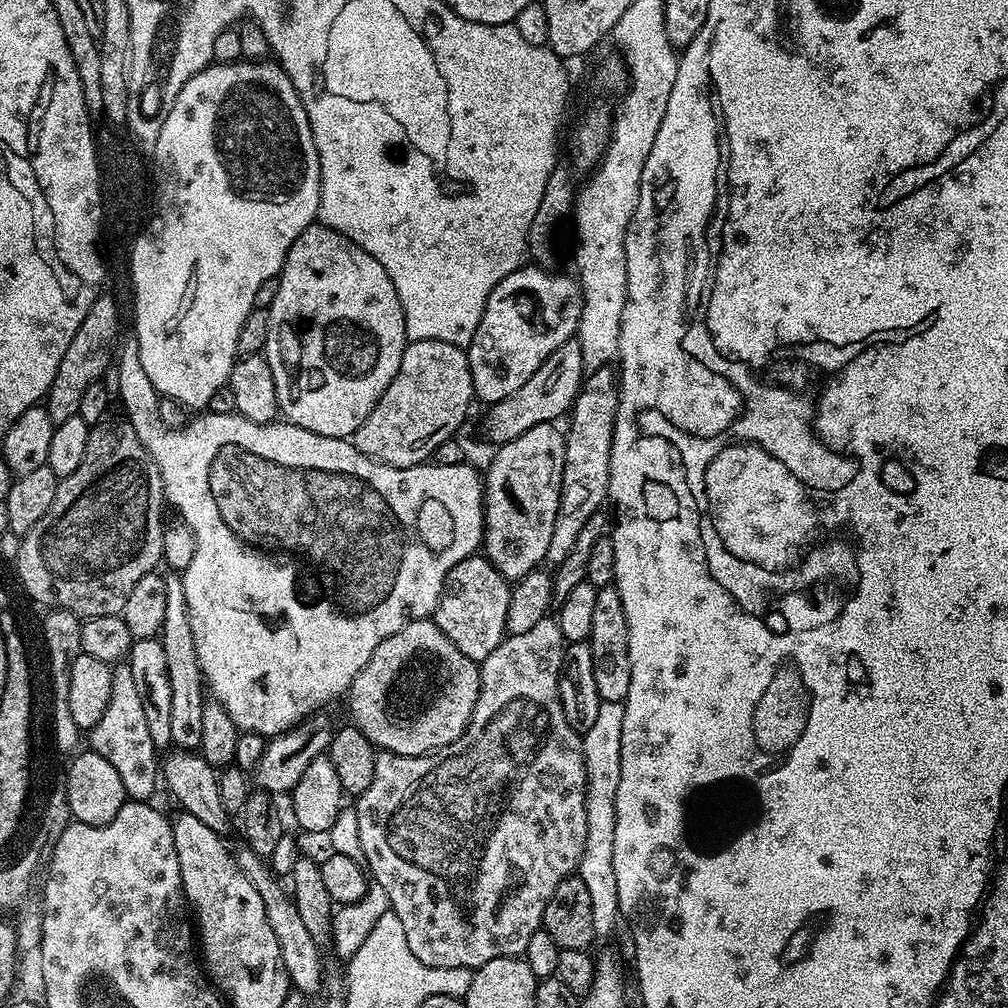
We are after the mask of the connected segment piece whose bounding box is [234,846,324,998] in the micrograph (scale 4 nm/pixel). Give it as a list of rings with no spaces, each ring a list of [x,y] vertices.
[[[240,846],[235,849],[234,855],[242,874],[250,878],[250,886],[258,890],[262,898],[262,906],[266,906],[266,920],[270,922],[270,928],[274,930],[274,938],[278,938],[278,950],[282,950],[282,962],[288,975],[288,983],[295,991],[303,992],[305,997],[312,998],[312,995],[320,988],[324,980],[324,966],[320,962],[321,945],[314,942],[310,930],[302,922],[298,914],[298,906],[294,906],[289,889],[282,885],[281,877],[272,871],[266,863],[265,857],[247,846]]]

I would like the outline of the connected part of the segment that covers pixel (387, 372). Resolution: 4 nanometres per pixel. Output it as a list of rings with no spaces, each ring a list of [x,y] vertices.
[[[322,223],[311,224],[290,246],[290,250],[284,259],[284,268],[280,271],[280,285],[278,286],[278,295],[274,297],[274,302],[268,307],[270,314],[270,338],[266,338],[266,346],[262,353],[270,366],[270,374],[274,374],[274,390],[276,391],[276,406],[279,415],[287,423],[294,426],[302,426],[302,430],[310,430],[314,434],[322,434],[330,438],[343,440],[350,438],[370,418],[370,410],[382,398],[386,386],[398,374],[398,366],[402,362],[402,354],[408,347],[410,341],[406,334],[406,322],[404,321],[404,311],[402,302],[398,302],[398,290],[394,290],[394,282],[390,282],[390,274],[382,270],[382,262],[377,262],[375,258],[370,258],[366,250],[359,248],[350,238],[330,230]]]

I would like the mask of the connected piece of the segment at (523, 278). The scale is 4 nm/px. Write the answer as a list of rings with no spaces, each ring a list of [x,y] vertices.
[[[525,266],[514,270],[514,274],[506,274],[506,278],[494,286],[486,302],[482,322],[478,322],[478,330],[474,330],[474,338],[466,349],[476,391],[475,399],[479,403],[481,400],[484,406],[491,406],[502,402],[502,398],[510,398],[510,394],[519,390],[529,380],[530,374],[534,374],[534,370],[538,370],[538,366],[542,366],[542,362],[550,358],[558,346],[562,346],[562,342],[575,337],[576,327],[582,318],[584,292],[575,275],[563,276],[562,273],[539,266]]]

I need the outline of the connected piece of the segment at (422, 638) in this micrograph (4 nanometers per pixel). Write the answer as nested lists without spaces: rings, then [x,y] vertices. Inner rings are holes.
[[[435,619],[409,620],[398,634],[378,645],[378,650],[370,654],[370,662],[354,678],[351,688],[346,693],[348,708],[352,711],[351,723],[377,749],[403,756],[426,756],[447,749],[449,744],[464,733],[480,693],[480,665],[475,660],[466,658],[442,630],[438,630]]]

